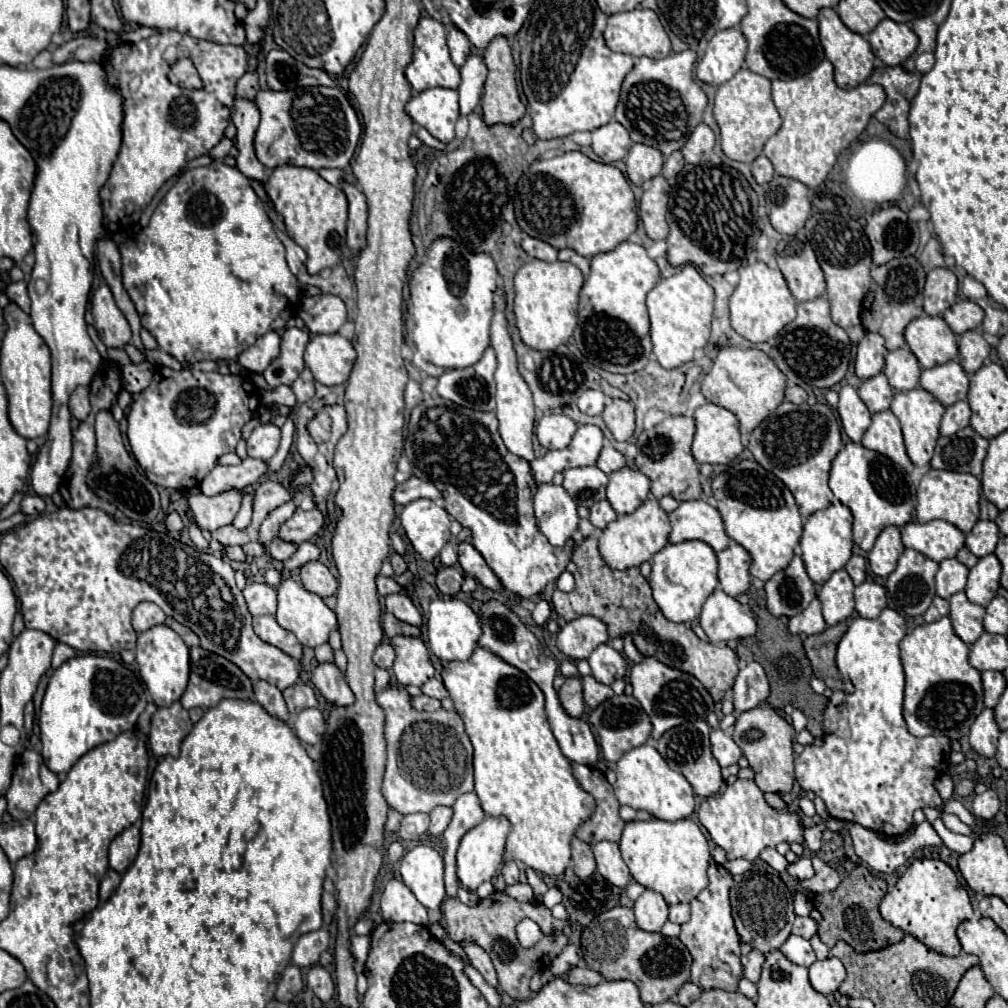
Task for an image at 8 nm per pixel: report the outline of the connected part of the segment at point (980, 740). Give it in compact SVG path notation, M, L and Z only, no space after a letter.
M985 708L977 718L975 722L971 724L971 730L969 730L969 744L971 748L985 756L985 758L993 758L995 756L995 748L997 748L997 738L999 738L999 728L995 724L995 718L993 718L993 710L991 708Z

